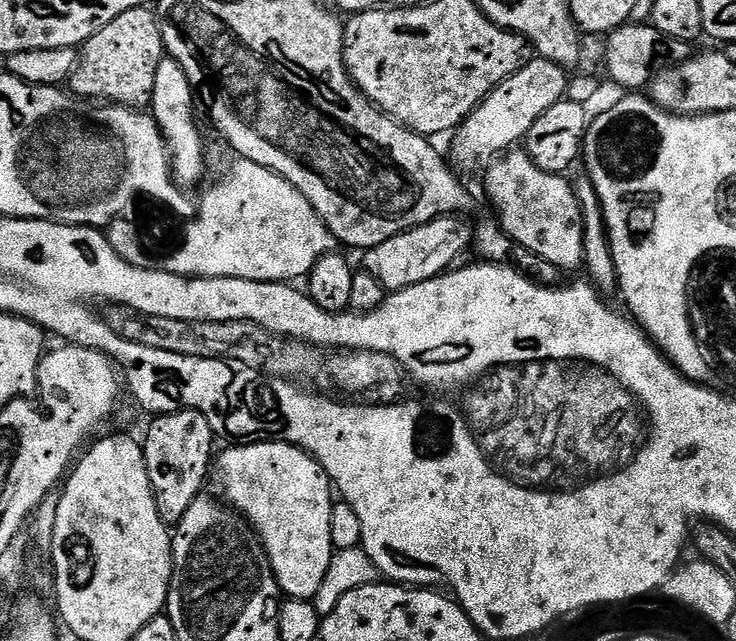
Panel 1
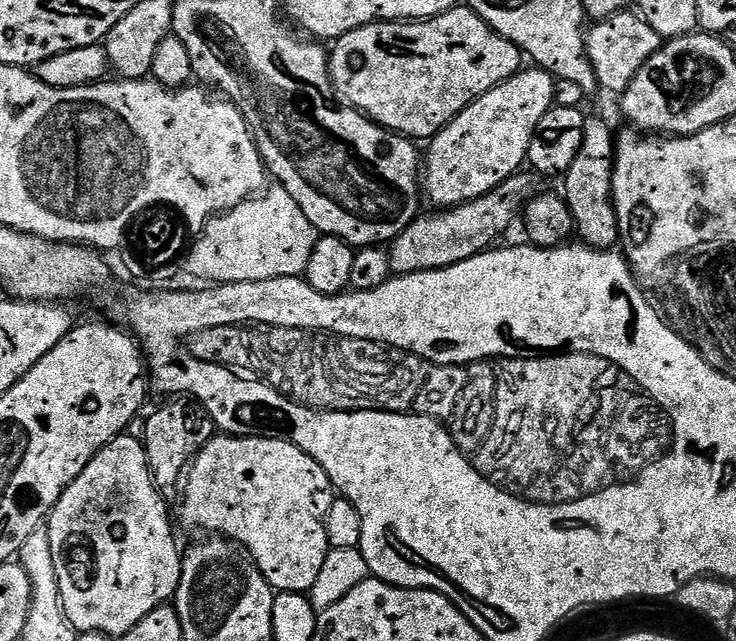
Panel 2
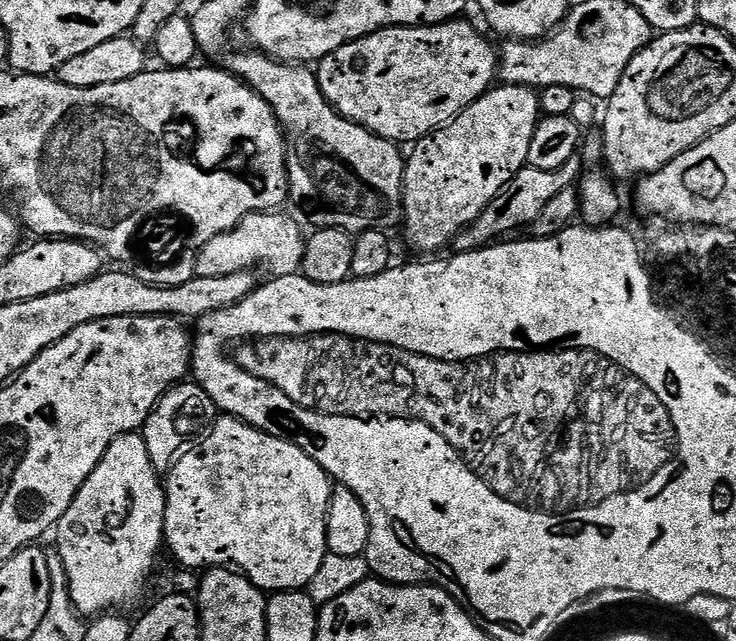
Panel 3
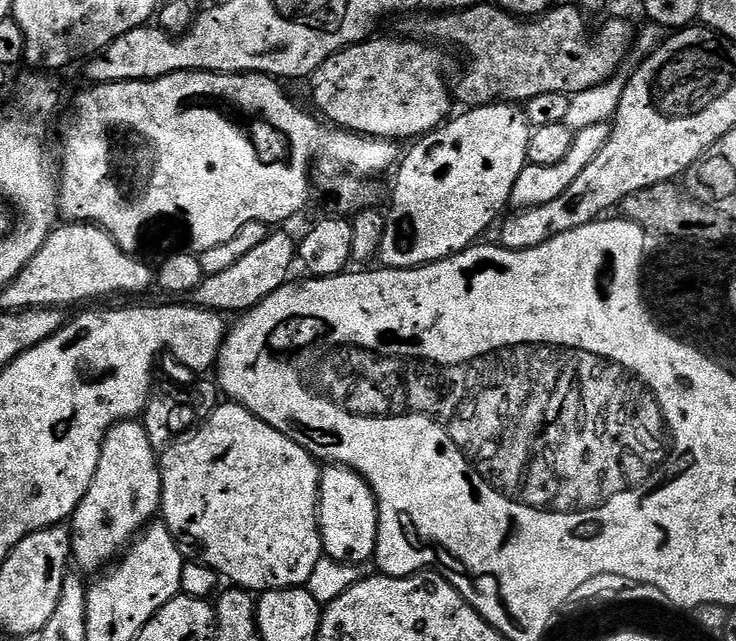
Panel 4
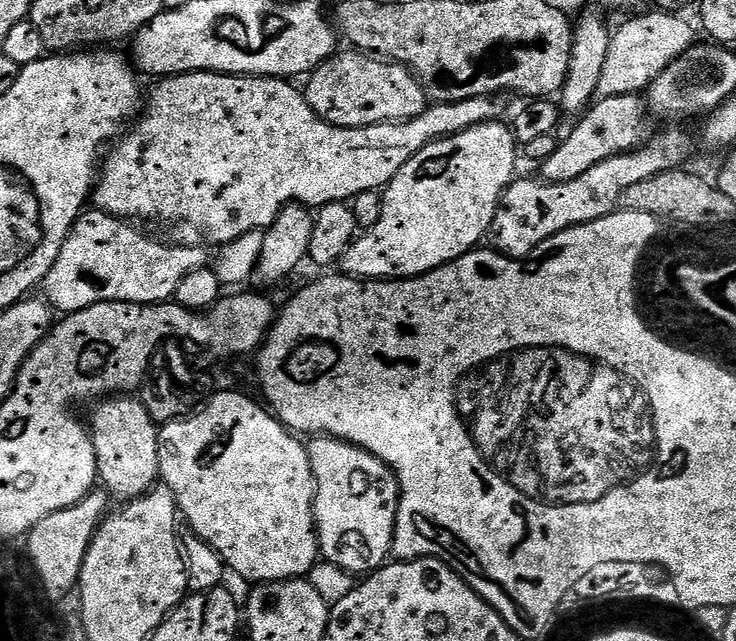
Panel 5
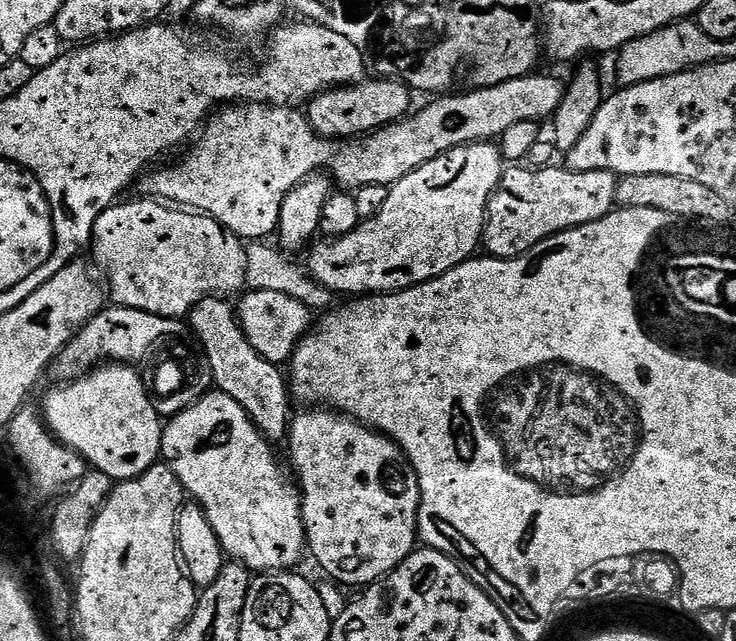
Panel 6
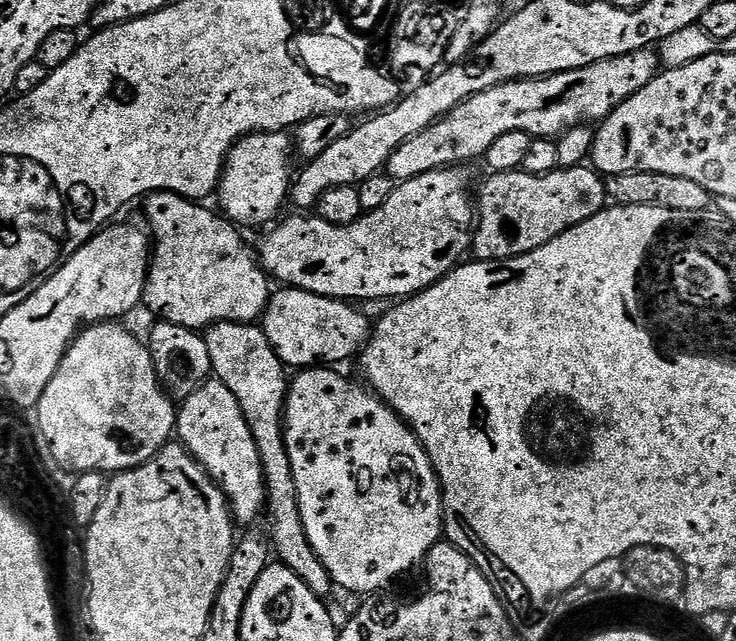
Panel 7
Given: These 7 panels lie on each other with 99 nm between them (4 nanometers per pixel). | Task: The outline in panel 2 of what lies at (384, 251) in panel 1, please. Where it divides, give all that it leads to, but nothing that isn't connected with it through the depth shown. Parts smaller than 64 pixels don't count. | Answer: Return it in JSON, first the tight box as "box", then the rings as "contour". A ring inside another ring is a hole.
{"box":[387,174,533,276],"contour":[[[517,174],[502,182],[484,196],[459,204],[457,208],[433,211],[433,216],[421,214],[402,234],[395,236],[387,245],[393,273],[397,276],[418,274],[454,266],[474,258],[479,252],[487,252],[512,223],[521,219],[526,207],[526,197],[533,191],[531,175]],[[529,191],[529,192],[528,192]],[[528,192],[528,193],[527,193]],[[525,195],[525,196],[524,196]],[[496,240],[496,241],[495,241]]]}

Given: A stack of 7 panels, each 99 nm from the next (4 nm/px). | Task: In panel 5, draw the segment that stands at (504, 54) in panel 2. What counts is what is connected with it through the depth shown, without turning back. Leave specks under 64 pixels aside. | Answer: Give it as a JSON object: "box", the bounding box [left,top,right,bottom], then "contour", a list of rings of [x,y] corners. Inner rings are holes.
{"box":[306,50,424,128],"contour":[[[355,50],[347,51],[341,51],[333,55],[331,60],[324,61],[306,80],[308,105],[327,124],[339,128],[395,124],[424,112],[424,86],[403,64],[394,64],[375,56],[365,56],[364,53]]]}

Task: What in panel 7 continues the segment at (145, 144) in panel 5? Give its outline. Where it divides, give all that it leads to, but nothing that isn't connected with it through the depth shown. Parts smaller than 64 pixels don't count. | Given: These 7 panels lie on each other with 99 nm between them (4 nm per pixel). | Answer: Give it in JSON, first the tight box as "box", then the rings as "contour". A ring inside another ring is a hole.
{"box":[218,48,661,230],"contour":[[[644,48],[641,52],[631,52],[618,58],[603,60],[585,68],[575,68],[569,72],[559,72],[553,76],[537,76],[530,80],[507,80],[504,84],[494,86],[490,90],[482,90],[482,94],[474,94],[450,114],[446,114],[438,122],[431,124],[422,134],[414,134],[410,142],[402,142],[402,146],[388,160],[387,175],[397,182],[410,178],[418,178],[422,174],[430,174],[439,168],[467,165],[467,160],[479,161],[490,150],[490,145],[502,134],[510,134],[510,130],[522,130],[533,138],[559,138],[571,128],[588,126],[593,122],[604,120],[626,98],[630,98],[642,86],[646,86],[661,71],[660,57],[652,48]],[[255,132],[253,136],[242,137],[232,147],[220,176],[218,197],[223,215],[244,230],[260,228],[268,223],[271,225],[281,215],[279,212],[283,210],[284,204],[286,208],[290,196],[294,179],[292,160],[294,140],[288,132]]]}

